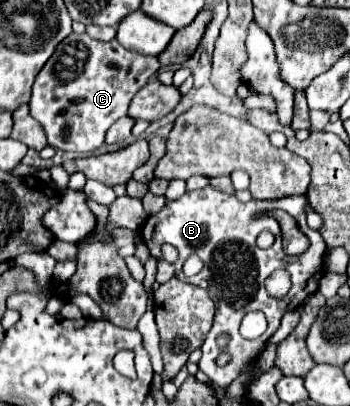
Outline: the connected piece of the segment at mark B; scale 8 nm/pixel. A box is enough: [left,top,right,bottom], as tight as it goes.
[141,185,327,389]

